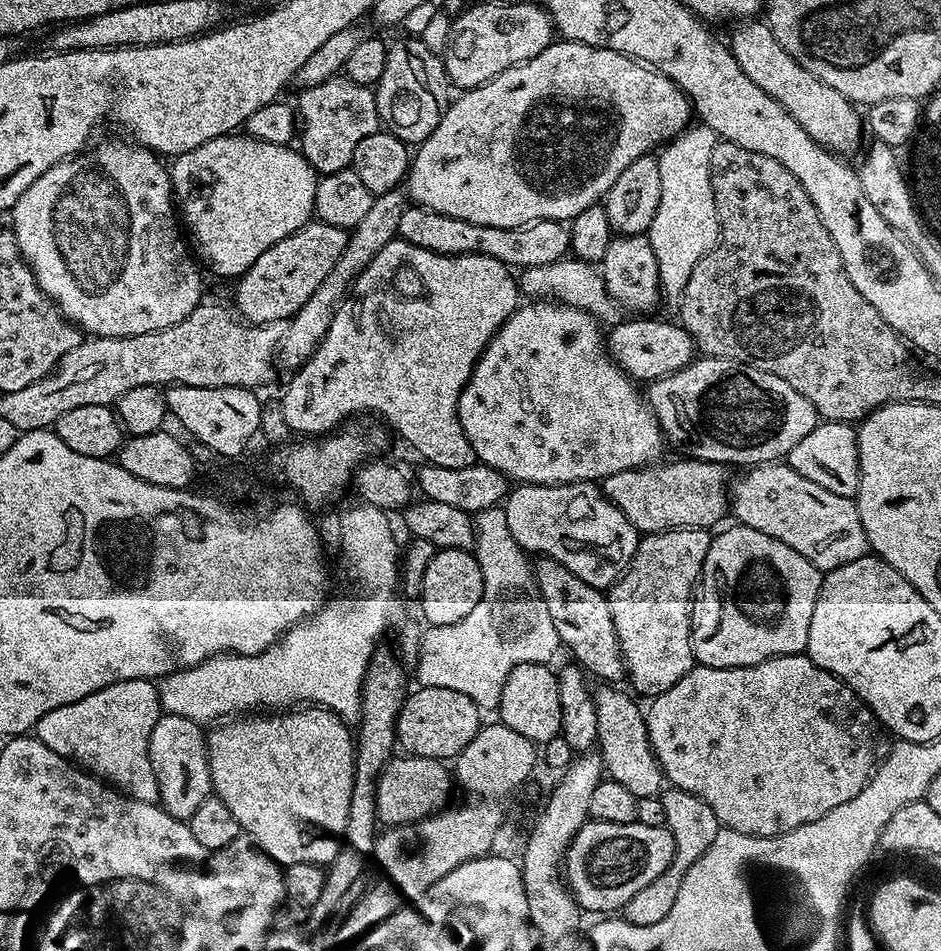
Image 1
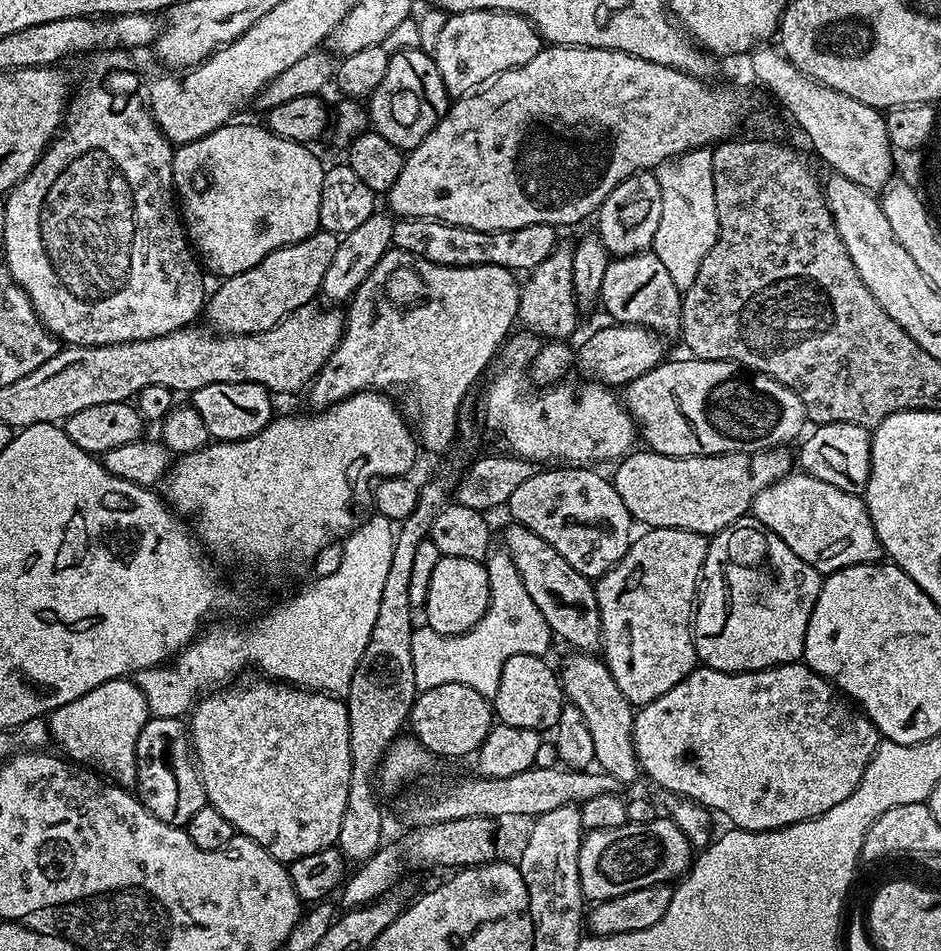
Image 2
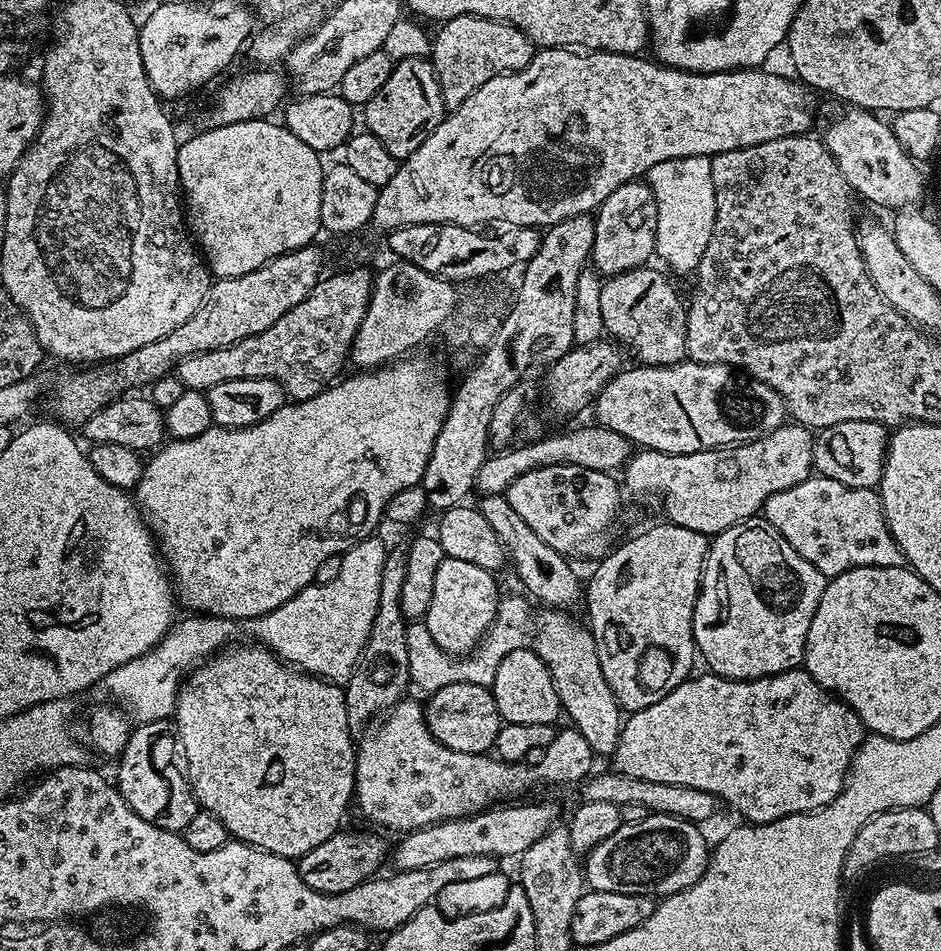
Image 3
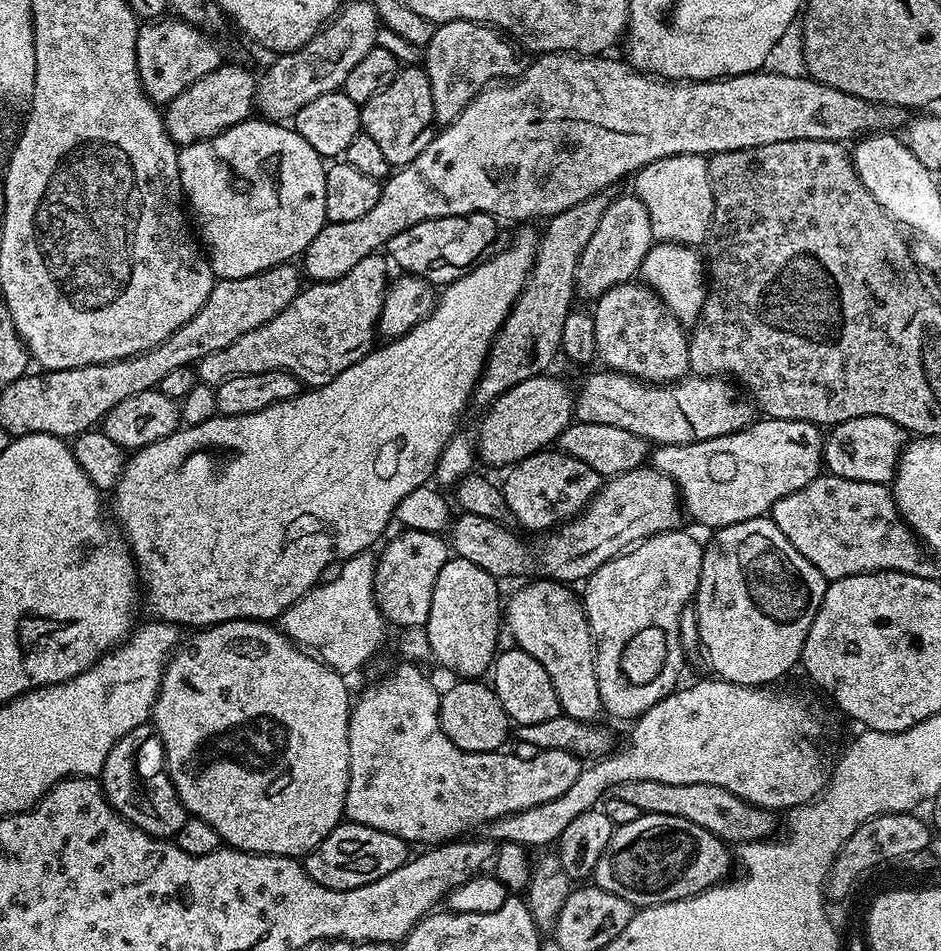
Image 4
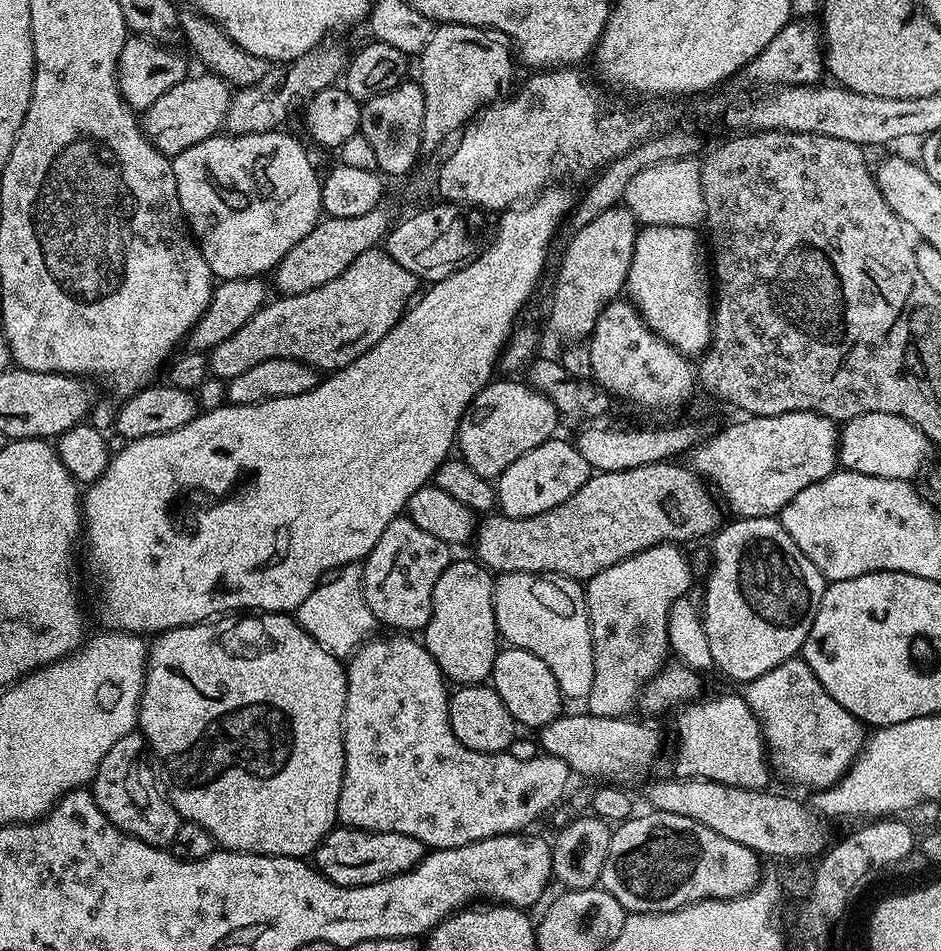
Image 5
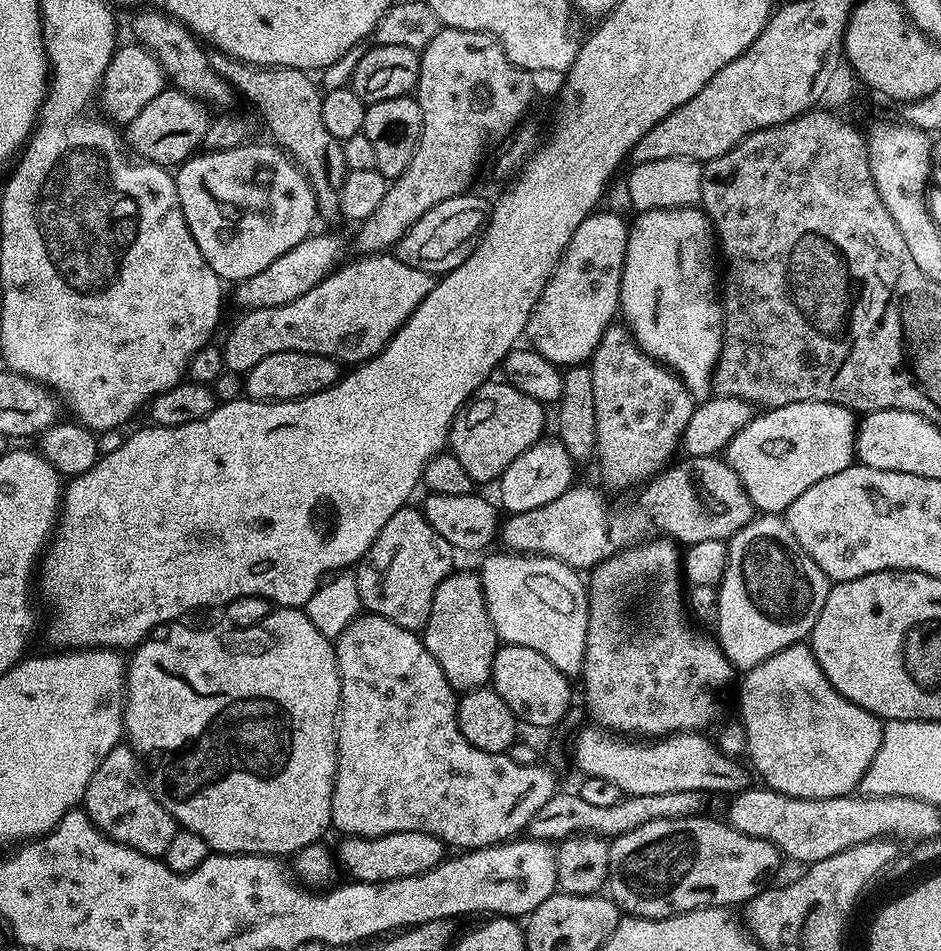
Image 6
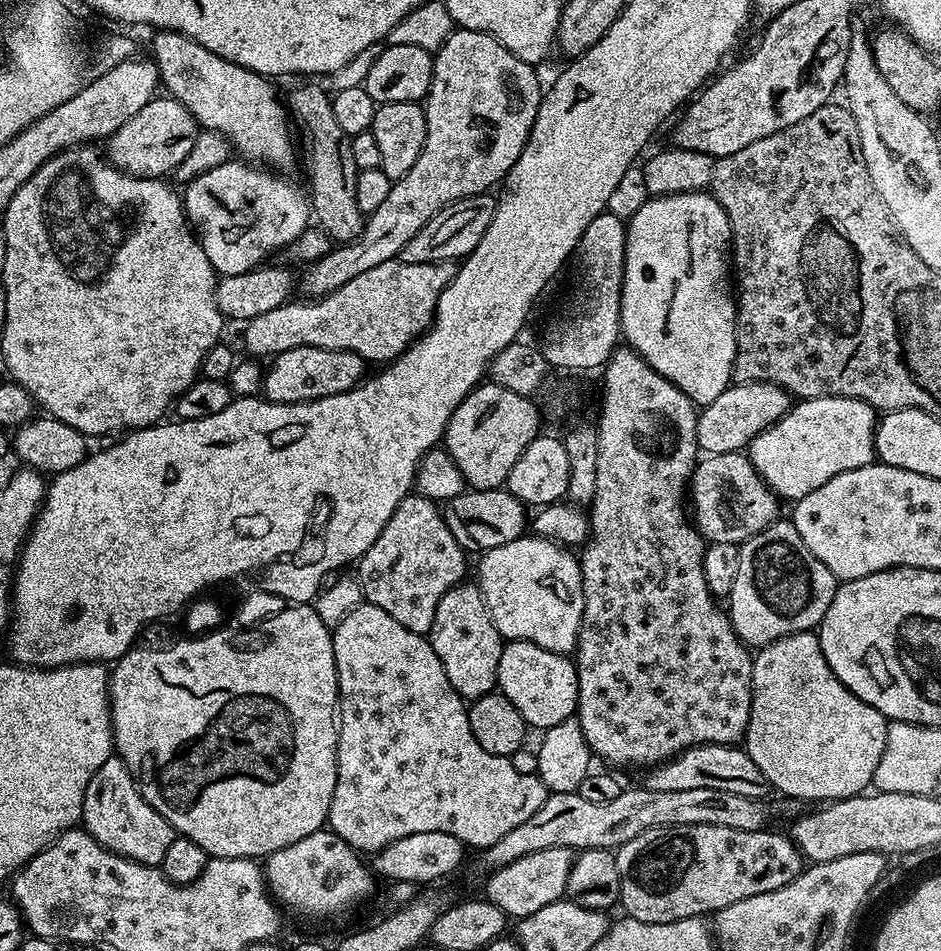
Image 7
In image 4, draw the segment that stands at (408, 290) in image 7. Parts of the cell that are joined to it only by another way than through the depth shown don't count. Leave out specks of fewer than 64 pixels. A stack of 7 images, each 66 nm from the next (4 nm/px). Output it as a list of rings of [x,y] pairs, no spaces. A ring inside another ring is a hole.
[[[373,254],[362,258],[358,266],[346,270],[342,278],[321,280],[301,287],[294,302],[290,302],[286,310],[270,318],[270,322],[250,330],[250,334],[242,334],[238,342],[230,342],[230,346],[225,346],[223,350],[214,350],[213,355],[202,358],[198,365],[199,383],[215,386],[226,382],[231,376],[282,370],[289,372],[295,380],[299,380],[301,385],[308,388],[326,386],[335,376],[342,374],[342,370],[354,366],[354,362],[358,362],[367,352],[372,351],[374,347],[372,339],[377,339],[378,336],[382,302],[390,283],[387,267],[389,268],[389,265],[383,255]]]

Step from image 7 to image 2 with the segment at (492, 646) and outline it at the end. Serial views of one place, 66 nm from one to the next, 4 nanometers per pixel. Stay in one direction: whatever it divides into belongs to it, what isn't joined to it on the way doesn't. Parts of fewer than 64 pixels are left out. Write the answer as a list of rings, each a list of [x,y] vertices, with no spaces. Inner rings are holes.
[[[441,556],[434,574],[430,574],[430,590],[422,612],[427,627],[438,630],[443,636],[457,636],[468,632],[486,614],[490,602],[488,570],[481,561],[470,558],[450,558]]]

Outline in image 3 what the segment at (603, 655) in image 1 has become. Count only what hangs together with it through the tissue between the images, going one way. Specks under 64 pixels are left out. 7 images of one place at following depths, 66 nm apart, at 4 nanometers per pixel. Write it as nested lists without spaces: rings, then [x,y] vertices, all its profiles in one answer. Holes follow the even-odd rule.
[[[490,493],[481,495],[479,499],[478,507],[482,518],[486,518],[490,526],[494,526],[498,542],[502,542],[507,559],[516,567],[517,578],[524,583],[523,591],[533,601],[541,600],[541,605],[549,608],[572,610],[579,600],[581,603],[585,599],[585,585],[576,577],[575,570],[571,568],[573,565],[558,550],[554,550],[554,546],[542,542],[542,538],[538,538],[538,534],[534,534],[530,526],[526,526],[526,521],[517,514],[514,506],[510,506],[507,495]]]

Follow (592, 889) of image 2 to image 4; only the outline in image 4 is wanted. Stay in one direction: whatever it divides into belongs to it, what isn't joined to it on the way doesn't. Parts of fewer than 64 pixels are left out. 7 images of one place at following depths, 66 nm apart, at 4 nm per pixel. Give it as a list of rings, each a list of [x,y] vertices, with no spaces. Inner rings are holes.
[[[645,812],[638,818],[634,818],[634,822],[613,827],[610,842],[606,850],[602,850],[596,863],[594,884],[595,887],[609,891],[618,898],[624,898],[637,909],[666,902],[690,900],[699,892],[707,892],[715,884],[729,879],[728,871],[732,868],[732,856],[728,851],[730,848],[725,841],[710,834],[710,830],[702,830],[702,826],[694,826],[694,822],[686,822],[686,818]]]

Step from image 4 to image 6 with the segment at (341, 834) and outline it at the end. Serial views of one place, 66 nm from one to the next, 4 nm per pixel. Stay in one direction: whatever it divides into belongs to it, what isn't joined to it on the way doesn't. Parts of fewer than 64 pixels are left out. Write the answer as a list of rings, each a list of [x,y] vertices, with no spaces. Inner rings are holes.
[[[418,830],[395,832],[385,836],[344,836],[338,848],[338,864],[349,872],[353,881],[361,884],[377,884],[390,882],[394,878],[422,874],[426,870],[434,870],[446,859],[444,841]]]

